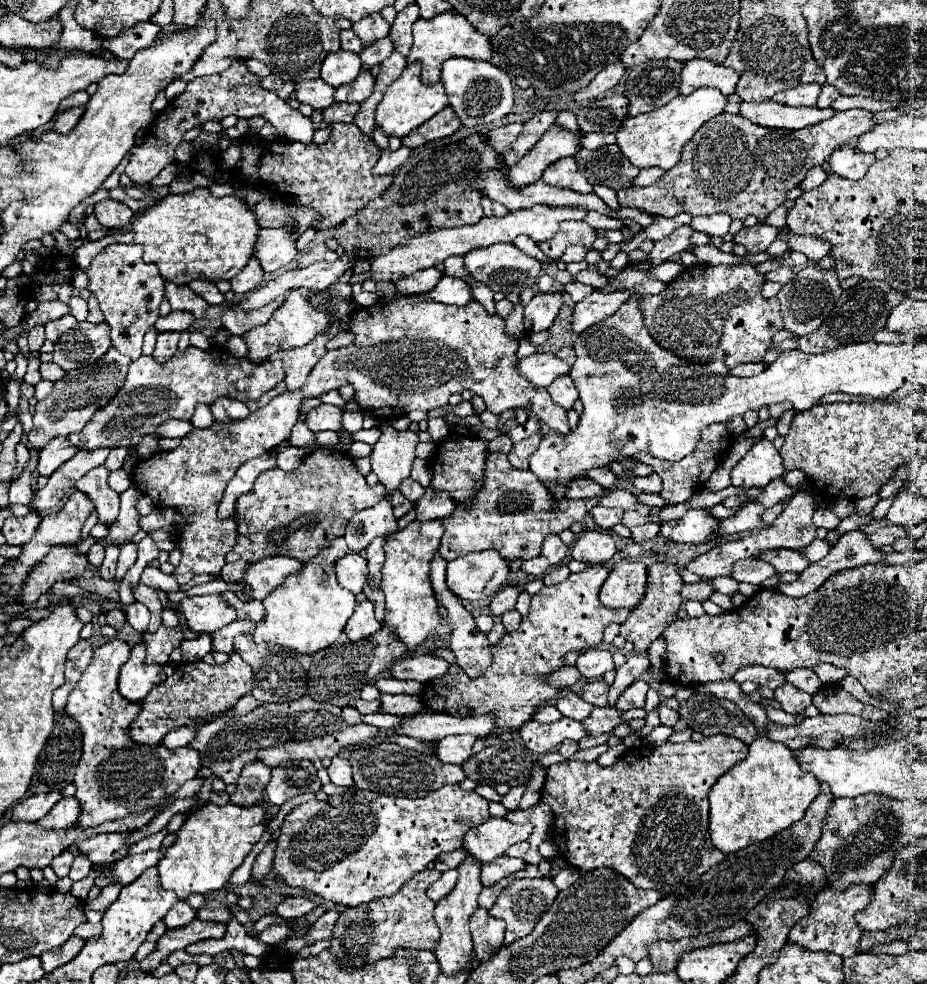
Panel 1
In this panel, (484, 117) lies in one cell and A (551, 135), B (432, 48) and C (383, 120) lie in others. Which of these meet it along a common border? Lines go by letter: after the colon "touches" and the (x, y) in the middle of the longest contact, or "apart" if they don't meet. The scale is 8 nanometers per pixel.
A: apart
B: touches (459, 56)
C: touches (445, 91)

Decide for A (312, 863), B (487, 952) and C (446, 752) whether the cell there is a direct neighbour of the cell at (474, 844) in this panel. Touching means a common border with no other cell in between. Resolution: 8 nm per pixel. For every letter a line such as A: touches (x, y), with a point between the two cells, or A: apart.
A: touches (470, 828)
B: apart
C: apart

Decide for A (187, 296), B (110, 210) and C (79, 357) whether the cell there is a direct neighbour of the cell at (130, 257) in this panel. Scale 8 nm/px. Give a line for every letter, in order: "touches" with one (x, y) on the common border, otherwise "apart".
A: touches (164, 288)
B: apart
C: touches (109, 331)

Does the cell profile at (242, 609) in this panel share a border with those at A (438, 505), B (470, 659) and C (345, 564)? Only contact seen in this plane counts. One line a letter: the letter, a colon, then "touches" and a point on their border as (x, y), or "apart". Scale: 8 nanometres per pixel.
A: apart
B: apart
C: apart

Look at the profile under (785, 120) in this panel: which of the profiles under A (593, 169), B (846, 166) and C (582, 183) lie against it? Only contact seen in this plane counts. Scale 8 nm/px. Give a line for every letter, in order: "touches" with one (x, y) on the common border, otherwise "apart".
A: apart
B: apart
C: apart

